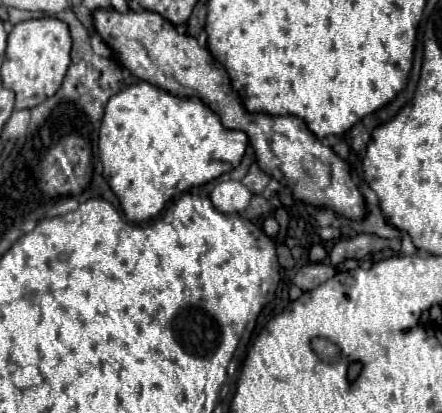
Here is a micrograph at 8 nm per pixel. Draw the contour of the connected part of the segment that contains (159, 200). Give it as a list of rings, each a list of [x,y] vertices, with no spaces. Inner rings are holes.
[[[140,81],[116,93],[106,103],[106,113],[99,130],[98,149],[100,161],[104,165],[104,179],[116,193],[124,217],[129,222],[142,223],[159,215],[172,197],[192,187],[210,183],[222,173],[236,169],[246,153],[246,145],[246,133],[224,129],[220,117],[216,117],[216,113],[212,113],[212,109],[208,109],[198,97],[182,99],[156,85]]]

